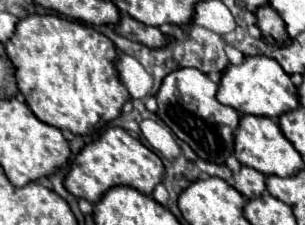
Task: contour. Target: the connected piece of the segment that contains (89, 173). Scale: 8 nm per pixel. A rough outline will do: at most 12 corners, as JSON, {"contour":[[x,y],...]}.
{"contour":[[112,126],[76,154],[64,188],[94,204],[112,186],[150,194],[164,164]]}

